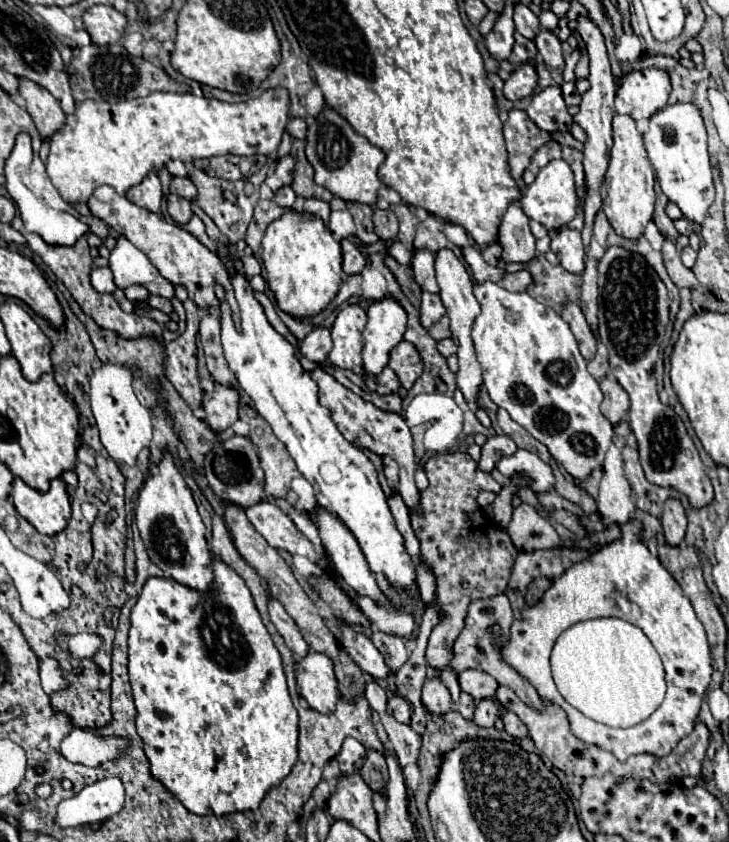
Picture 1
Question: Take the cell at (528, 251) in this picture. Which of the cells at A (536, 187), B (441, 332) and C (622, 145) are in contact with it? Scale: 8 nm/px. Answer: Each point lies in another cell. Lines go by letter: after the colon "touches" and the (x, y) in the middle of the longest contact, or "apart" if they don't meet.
A: touches (524, 211)
B: apart
C: apart

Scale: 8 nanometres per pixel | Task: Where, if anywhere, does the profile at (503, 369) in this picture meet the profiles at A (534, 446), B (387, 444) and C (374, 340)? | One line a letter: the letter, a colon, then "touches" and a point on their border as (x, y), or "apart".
A: touches (525, 429)
B: apart
C: apart

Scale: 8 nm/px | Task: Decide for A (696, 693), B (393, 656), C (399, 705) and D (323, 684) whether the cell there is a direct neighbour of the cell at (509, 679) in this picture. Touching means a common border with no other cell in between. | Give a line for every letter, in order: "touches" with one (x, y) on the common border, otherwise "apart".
A: touches (514, 667)
B: apart
C: apart
D: apart

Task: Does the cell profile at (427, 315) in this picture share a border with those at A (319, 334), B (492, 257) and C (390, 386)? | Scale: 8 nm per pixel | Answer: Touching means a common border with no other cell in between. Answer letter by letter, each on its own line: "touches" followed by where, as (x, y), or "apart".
A: apart
B: apart
C: apart

